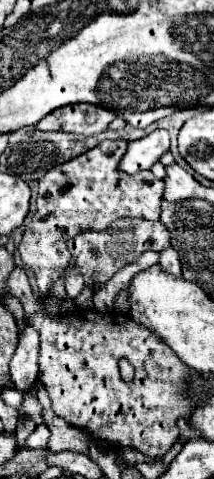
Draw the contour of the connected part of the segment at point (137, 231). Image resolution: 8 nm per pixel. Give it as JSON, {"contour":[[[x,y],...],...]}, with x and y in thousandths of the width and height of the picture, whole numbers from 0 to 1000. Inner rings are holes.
{"contour":[[[570,455],[514,472],[514,480],[486,484],[383,484],[355,497],[318,505],[318,518],[355,543],[355,555],[374,559],[393,576],[393,593],[421,605],[458,605],[486,597],[551,564],[579,555],[617,551],[664,526],[710,522],[748,526],[794,514],[794,493],[776,472],[748,463],[701,463],[701,459],[645,459],[645,455]]]}

